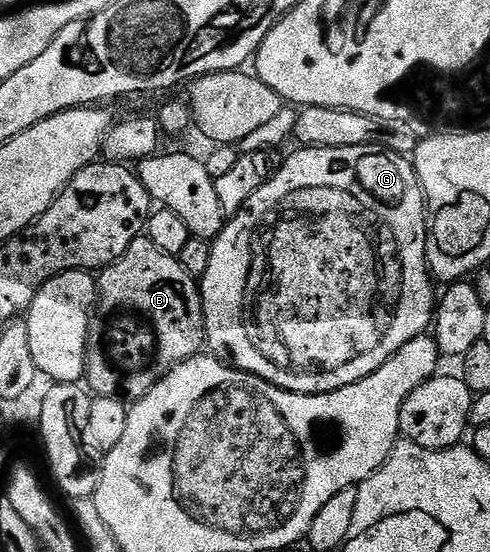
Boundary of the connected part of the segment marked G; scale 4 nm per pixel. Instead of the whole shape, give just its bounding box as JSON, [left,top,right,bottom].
[200,147,436,395]

